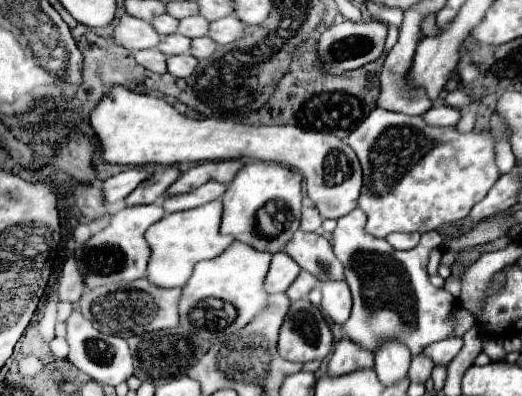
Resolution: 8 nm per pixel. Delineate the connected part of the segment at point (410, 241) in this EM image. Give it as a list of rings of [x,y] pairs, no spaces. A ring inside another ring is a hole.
[[[388,234],[386,240],[388,244],[392,244],[392,248],[410,250],[420,242],[420,234]]]

